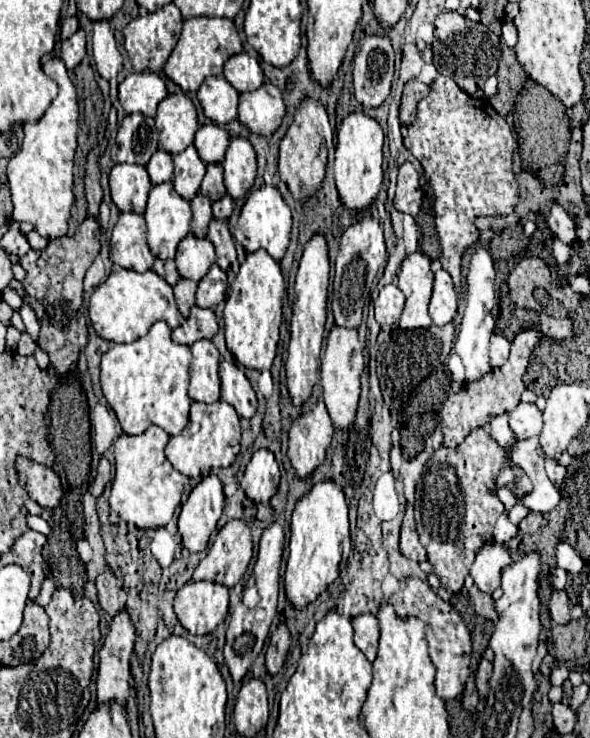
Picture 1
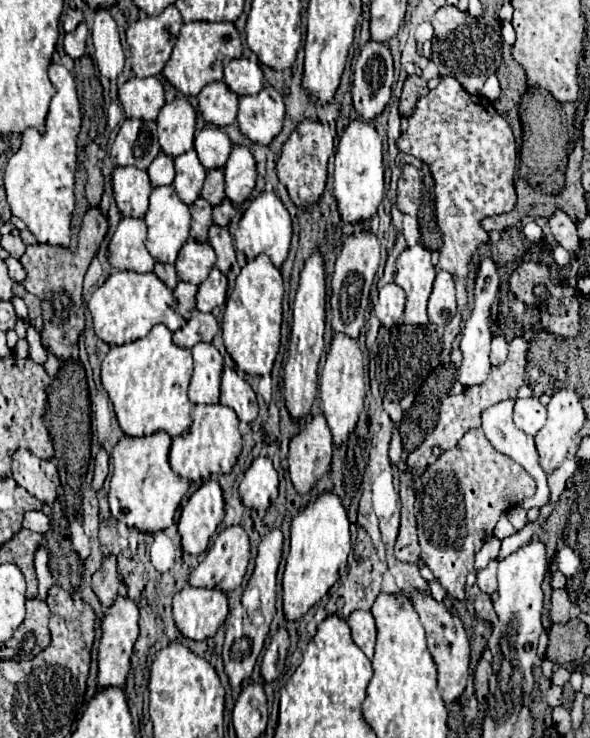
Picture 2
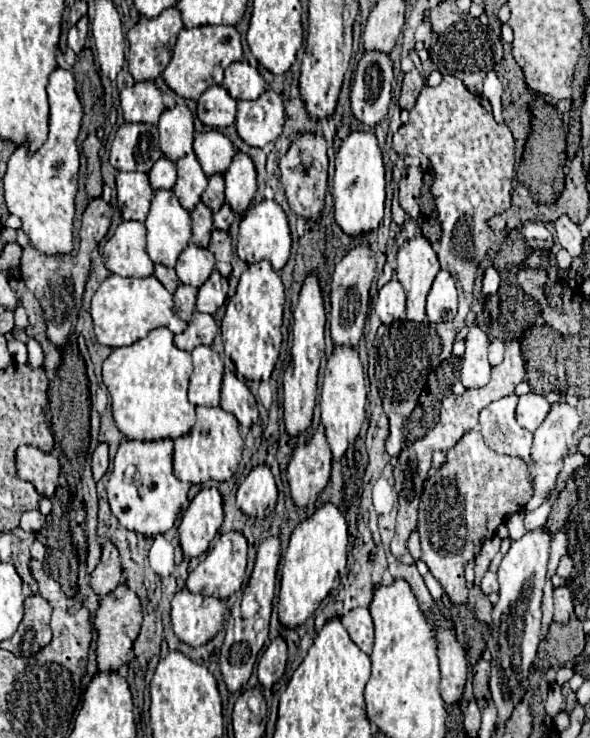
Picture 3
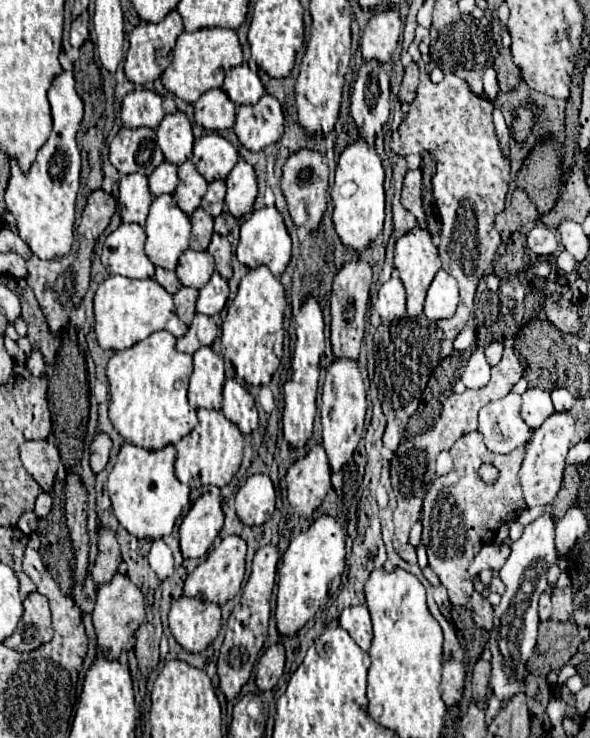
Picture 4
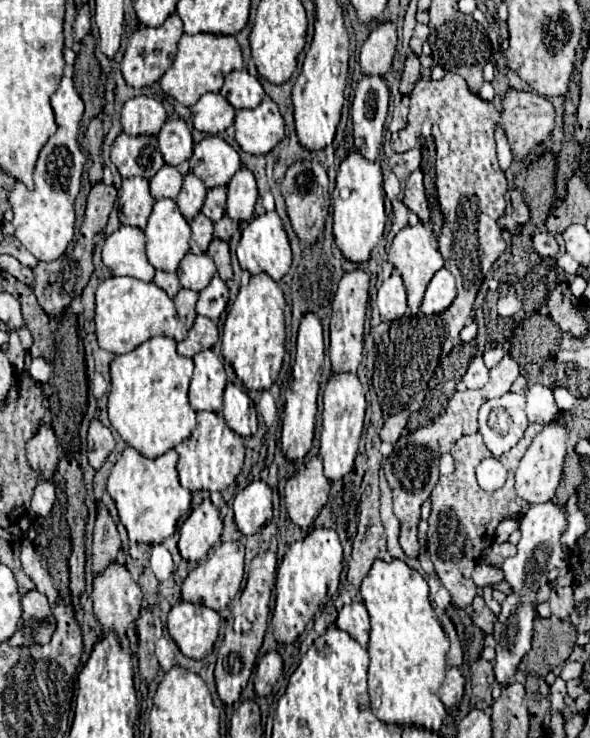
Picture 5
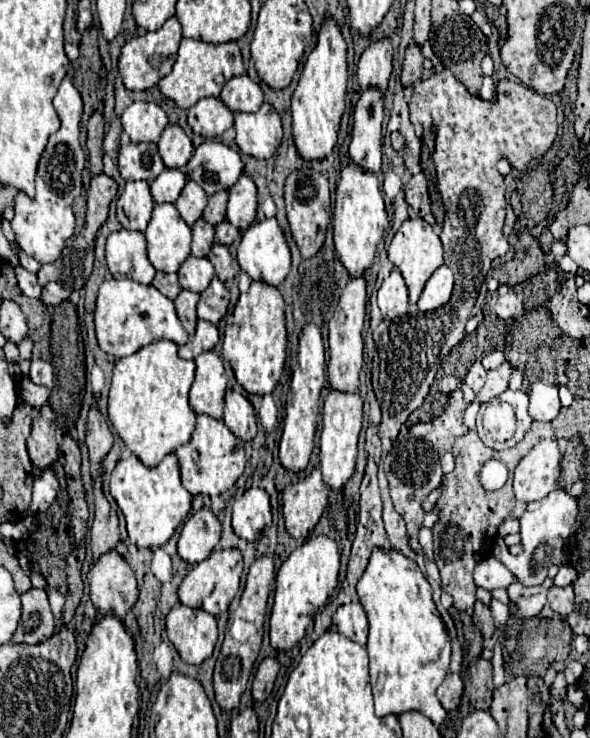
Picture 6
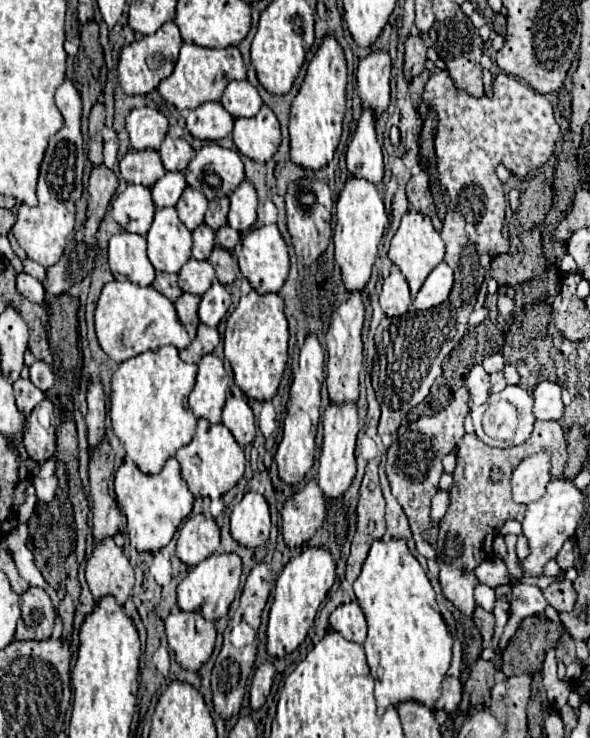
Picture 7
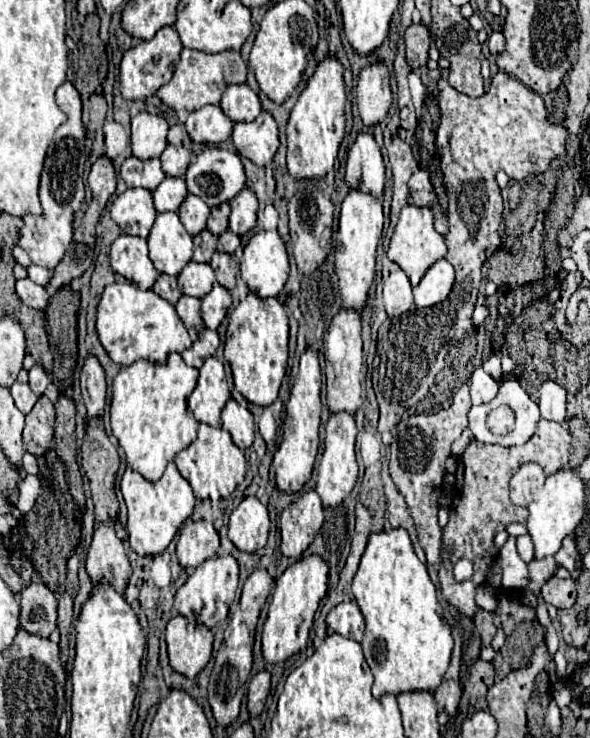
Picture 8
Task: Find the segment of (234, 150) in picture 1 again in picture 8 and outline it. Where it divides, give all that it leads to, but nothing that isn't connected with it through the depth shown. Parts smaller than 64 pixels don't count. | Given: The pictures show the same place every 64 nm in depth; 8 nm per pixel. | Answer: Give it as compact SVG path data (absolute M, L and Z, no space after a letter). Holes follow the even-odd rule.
M244 186L232 200L232 214L230 214L230 230L238 236L250 232L256 226L256 210L258 210L258 198L256 194Z

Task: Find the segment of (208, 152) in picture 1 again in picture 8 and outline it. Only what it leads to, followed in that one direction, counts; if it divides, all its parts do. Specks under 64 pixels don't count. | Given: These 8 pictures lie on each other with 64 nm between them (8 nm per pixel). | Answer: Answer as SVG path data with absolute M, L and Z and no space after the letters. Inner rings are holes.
M206 146L190 162L188 172L186 172L186 184L188 184L188 192L200 196L208 206L218 206L222 202L228 202L246 186L246 174L244 174L242 160L236 152L222 150L218 146Z

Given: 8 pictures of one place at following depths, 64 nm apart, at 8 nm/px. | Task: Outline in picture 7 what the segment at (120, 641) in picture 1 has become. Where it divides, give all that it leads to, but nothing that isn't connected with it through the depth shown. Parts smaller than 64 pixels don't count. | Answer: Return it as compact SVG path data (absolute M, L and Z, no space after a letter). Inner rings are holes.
M112 538L94 548L86 564L86 582L94 600L100 600L100 596L114 596L116 602L124 606L132 596L134 568Z

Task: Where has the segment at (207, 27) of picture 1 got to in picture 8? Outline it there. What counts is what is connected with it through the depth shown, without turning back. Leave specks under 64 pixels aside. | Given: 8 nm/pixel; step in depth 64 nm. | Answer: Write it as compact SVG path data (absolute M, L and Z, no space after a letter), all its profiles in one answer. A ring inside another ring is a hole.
M184 48L180 54L180 62L174 70L170 82L166 82L156 94L160 100L174 110L200 110L206 104L218 104L226 86L246 82L246 64L240 58L238 50L224 50L218 54L206 54L200 50Z

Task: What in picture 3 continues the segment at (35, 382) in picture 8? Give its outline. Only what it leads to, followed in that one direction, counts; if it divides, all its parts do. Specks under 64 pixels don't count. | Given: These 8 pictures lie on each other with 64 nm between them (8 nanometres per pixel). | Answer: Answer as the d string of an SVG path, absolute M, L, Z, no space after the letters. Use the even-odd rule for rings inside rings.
M34 338L28 340L28 362L30 362L30 366L42 366L42 362L44 362L42 346Z

